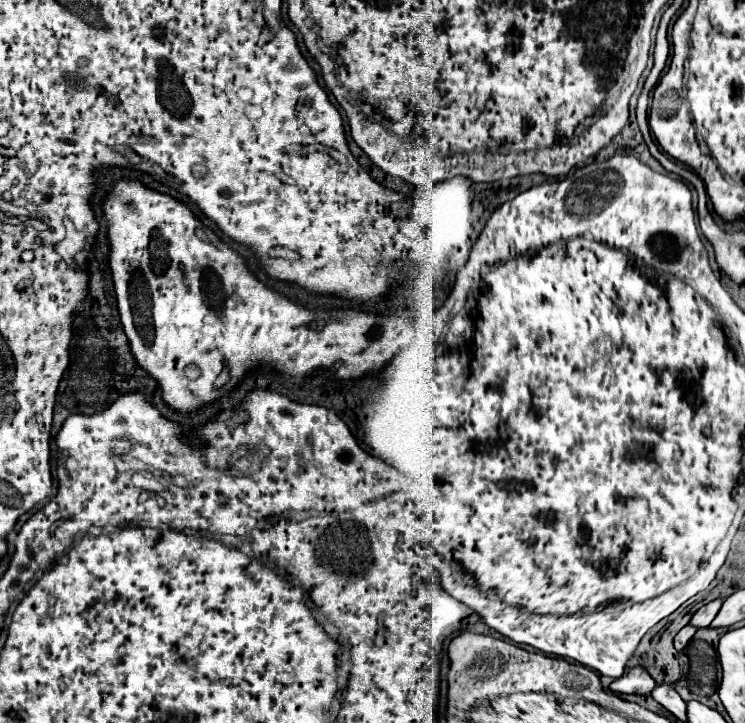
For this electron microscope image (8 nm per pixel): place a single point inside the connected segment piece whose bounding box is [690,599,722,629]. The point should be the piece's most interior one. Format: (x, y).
(703, 617)

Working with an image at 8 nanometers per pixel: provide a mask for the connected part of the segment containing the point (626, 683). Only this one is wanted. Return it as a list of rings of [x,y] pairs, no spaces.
[[[634,667],[624,673],[624,677],[612,681],[610,689],[614,693],[626,693],[626,695],[650,695],[656,687],[656,681],[648,675],[644,667]]]

